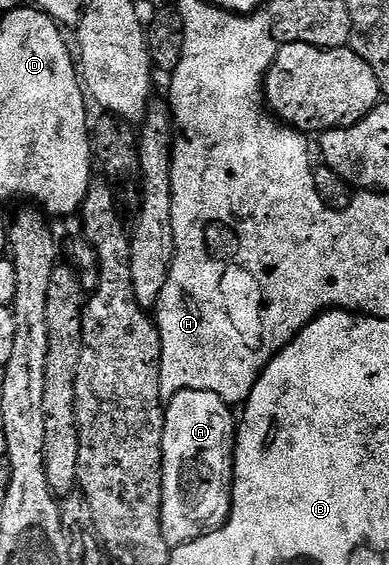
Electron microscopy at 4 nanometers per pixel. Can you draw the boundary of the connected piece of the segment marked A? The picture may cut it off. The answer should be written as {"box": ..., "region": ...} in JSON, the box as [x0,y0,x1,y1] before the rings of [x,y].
{"box":[162,390,238,548],"region":[[[183,390],[172,398],[167,399],[164,408],[164,431],[162,432],[162,540],[166,540],[169,548],[175,548],[198,540],[208,533],[213,525],[212,517],[216,510],[196,490],[184,487],[184,477],[191,466],[200,466],[200,470],[208,478],[220,478],[231,475],[233,462],[236,457],[236,432],[238,429],[237,415],[232,415],[233,407],[223,402],[214,392],[198,392],[197,390]]]}

